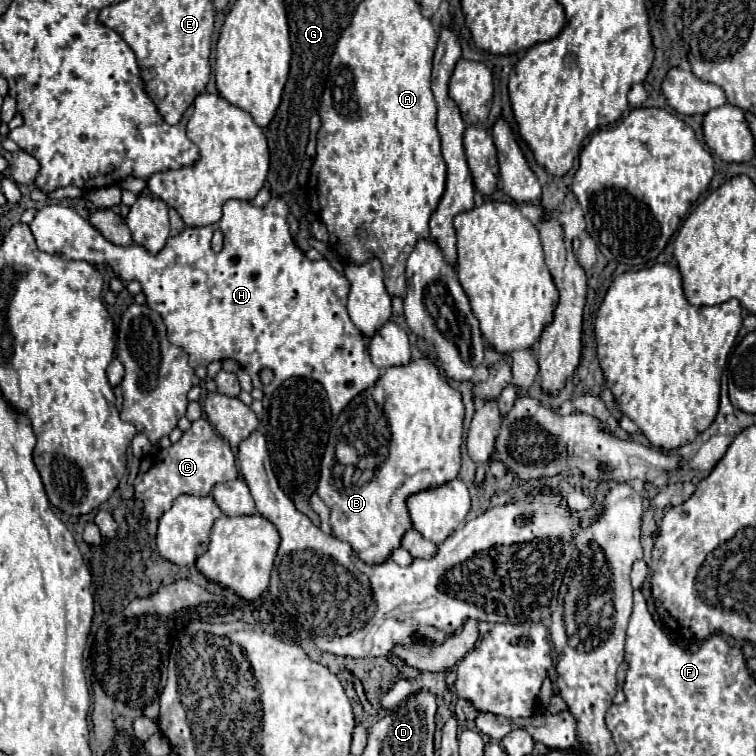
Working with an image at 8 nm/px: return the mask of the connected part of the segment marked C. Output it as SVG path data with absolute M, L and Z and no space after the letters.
M198 419L190 425L188 431L184 431L178 443L142 459L134 483L134 493L136 499L144 503L144 515L150 519L158 519L164 511L172 507L172 503L180 495L208 495L216 483L224 483L236 477L238 471L234 465L234 453L230 449L230 443L216 435L206 419Z

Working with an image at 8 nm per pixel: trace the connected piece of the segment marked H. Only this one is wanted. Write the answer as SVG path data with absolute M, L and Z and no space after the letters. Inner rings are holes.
M272 197L264 207L230 199L224 203L224 215L218 223L206 227L186 227L180 235L170 237L168 245L158 255L148 253L140 245L118 247L106 241L90 221L66 205L44 205L36 211L30 229L38 247L46 253L60 253L64 259L82 259L94 265L108 263L124 283L140 281L148 307L162 315L170 343L182 347L190 355L192 367L234 359L252 375L254 387L264 393L276 391L290 377L308 377L322 383L332 405L332 415L338 415L344 405L356 397L356 393L376 383L380 369L372 365L366 349L366 337L350 321L346 311L346 297L350 289L348 279L328 261L306 259L288 231L286 215L288 205L280 197ZM214 229L224 233L224 249L220 253L214 253L210 247ZM262 369L270 369L274 373L274 381L270 385L262 385Z

